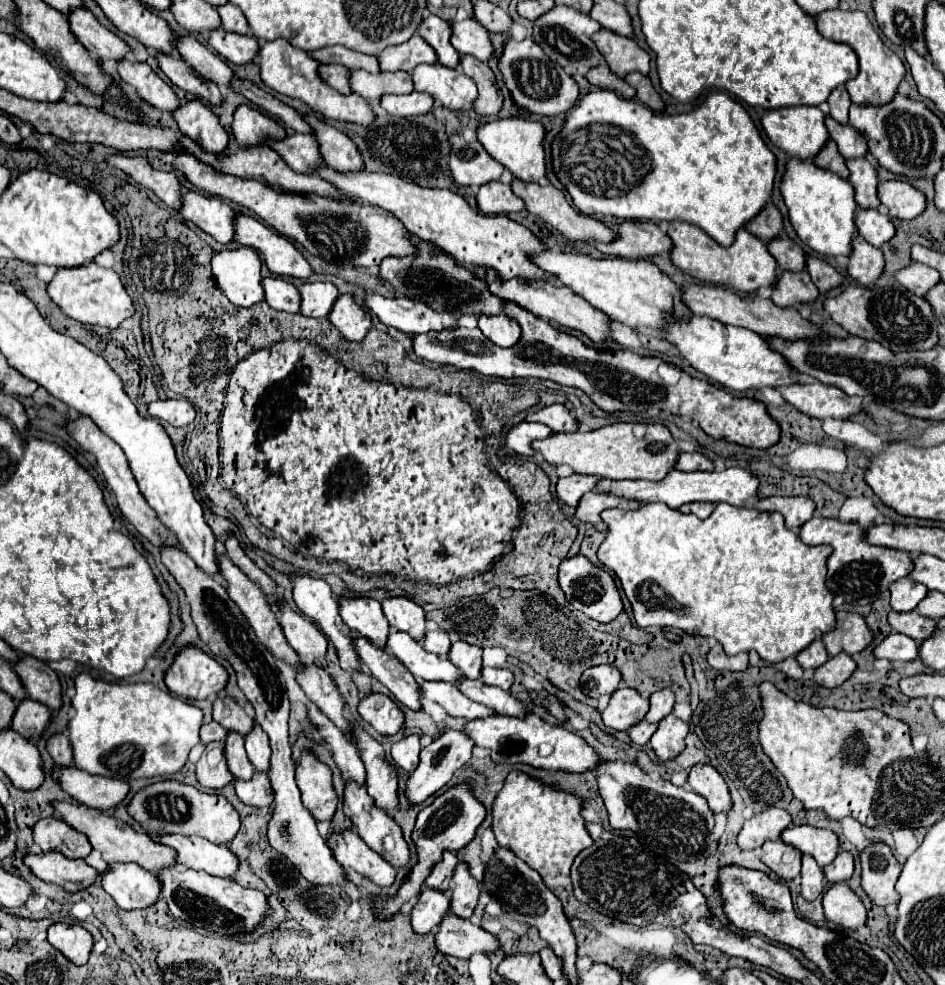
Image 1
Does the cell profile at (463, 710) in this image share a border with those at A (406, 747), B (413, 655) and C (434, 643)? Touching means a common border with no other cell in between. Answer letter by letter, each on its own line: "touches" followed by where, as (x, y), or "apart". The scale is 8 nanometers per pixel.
A: apart
B: touches (437, 680)
C: apart

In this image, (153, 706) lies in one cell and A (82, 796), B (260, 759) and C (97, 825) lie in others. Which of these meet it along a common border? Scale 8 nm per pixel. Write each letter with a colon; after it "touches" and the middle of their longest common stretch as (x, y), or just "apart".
A: touches (96, 774)
B: apart
C: apart

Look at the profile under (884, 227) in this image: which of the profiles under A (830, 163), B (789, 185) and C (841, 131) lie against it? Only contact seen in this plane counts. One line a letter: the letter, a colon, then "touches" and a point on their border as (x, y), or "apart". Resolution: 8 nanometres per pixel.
A: apart
B: touches (854, 221)
C: apart

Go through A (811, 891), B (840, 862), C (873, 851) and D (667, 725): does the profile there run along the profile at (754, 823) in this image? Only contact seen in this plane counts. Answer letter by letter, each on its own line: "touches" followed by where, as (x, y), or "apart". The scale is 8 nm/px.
A: apart
B: apart
C: apart
D: apart

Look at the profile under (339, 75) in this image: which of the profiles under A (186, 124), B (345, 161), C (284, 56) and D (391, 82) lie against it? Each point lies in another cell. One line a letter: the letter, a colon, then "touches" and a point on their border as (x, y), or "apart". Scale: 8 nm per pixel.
A: apart
B: apart
C: touches (329, 84)
D: touches (349, 82)

